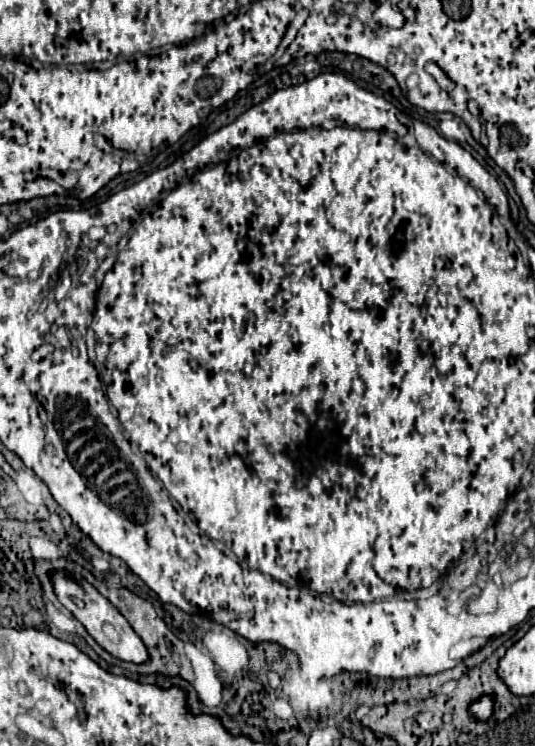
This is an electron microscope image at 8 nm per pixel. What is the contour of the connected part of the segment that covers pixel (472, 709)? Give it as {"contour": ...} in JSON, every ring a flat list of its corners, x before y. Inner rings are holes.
{"contour":[[479,697,479,701,473,701,469,705,469,715,475,721,489,721,493,717,493,709,495,709,495,701,491,697]]}

